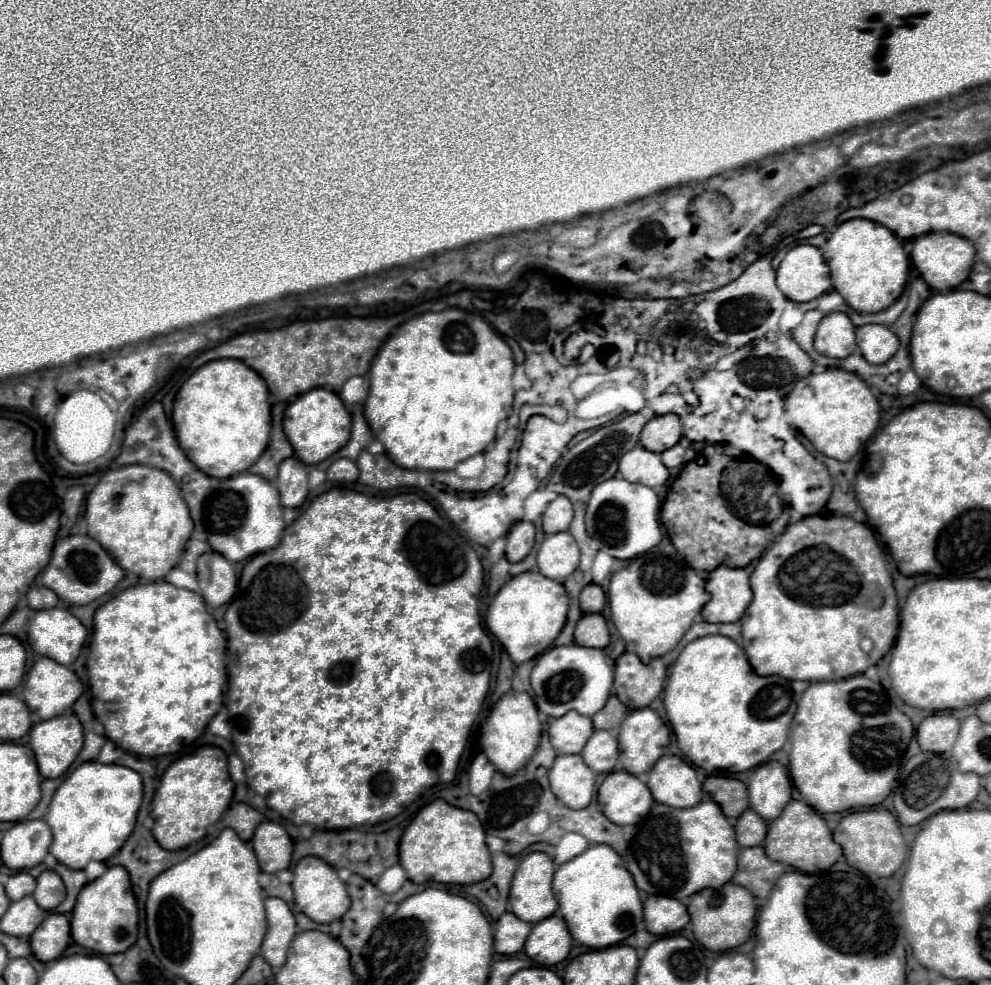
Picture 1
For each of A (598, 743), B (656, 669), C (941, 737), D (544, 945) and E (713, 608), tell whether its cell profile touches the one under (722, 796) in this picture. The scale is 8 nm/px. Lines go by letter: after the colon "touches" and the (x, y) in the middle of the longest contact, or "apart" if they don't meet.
A: apart
B: apart
C: apart
D: apart
E: apart

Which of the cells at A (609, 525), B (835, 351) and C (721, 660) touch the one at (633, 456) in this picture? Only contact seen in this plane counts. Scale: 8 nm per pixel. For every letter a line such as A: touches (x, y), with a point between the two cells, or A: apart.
A: touches (636, 482)
B: apart
C: apart

